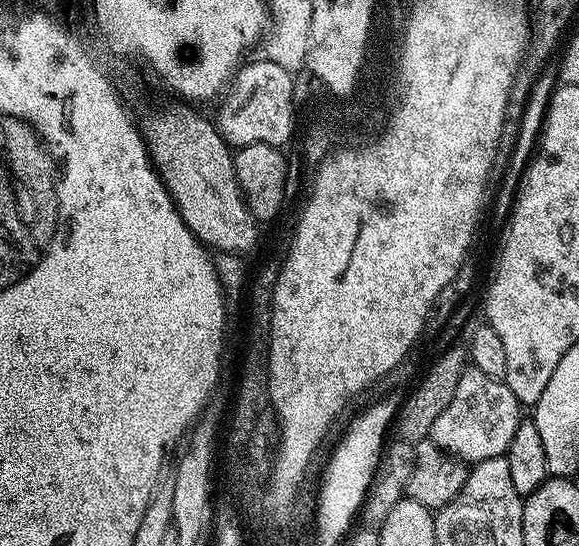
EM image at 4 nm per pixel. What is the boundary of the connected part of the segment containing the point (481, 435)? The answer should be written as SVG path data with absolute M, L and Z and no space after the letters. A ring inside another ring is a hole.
M468 366L460 378L460 386L456 386L456 394L452 394L452 402L448 402L448 410L432 422L429 439L446 452L476 465L488 458L505 456L512 434L516 434L523 419L521 411L516 394L508 390L505 380L488 378L488 374Z

